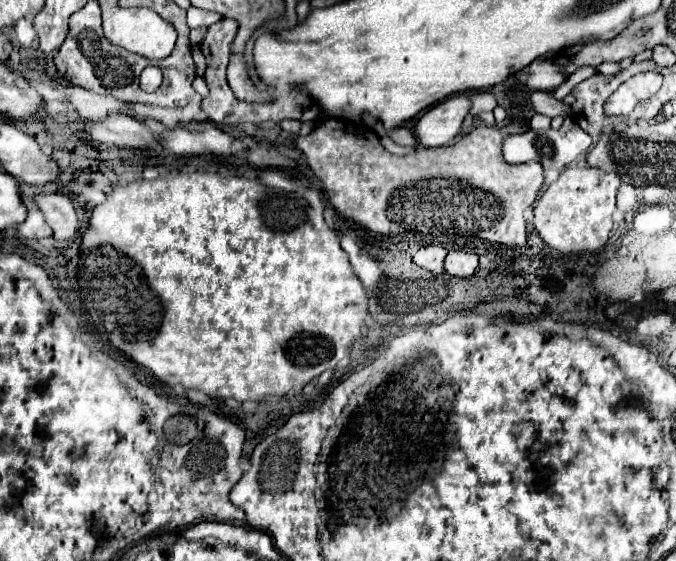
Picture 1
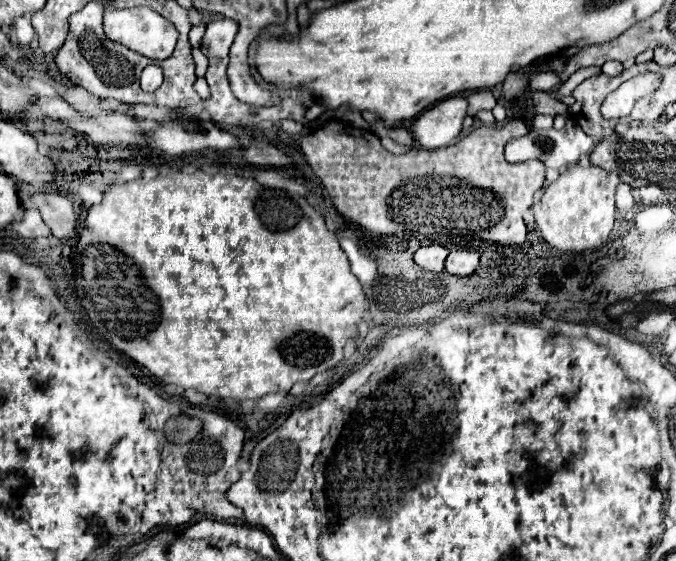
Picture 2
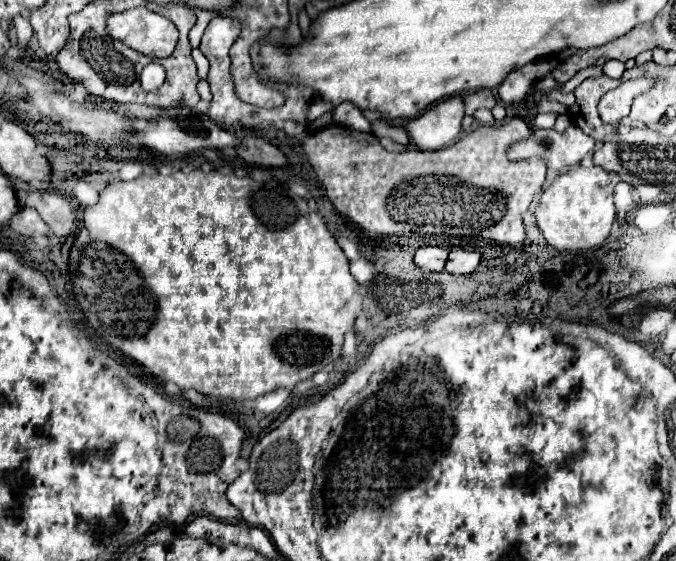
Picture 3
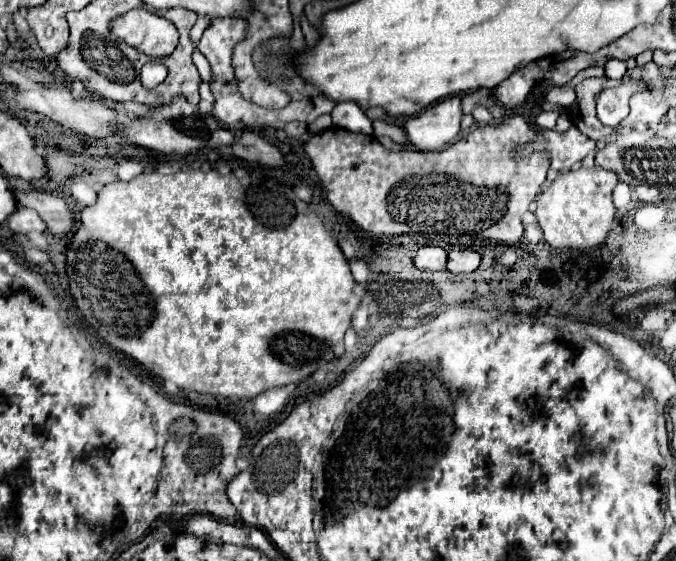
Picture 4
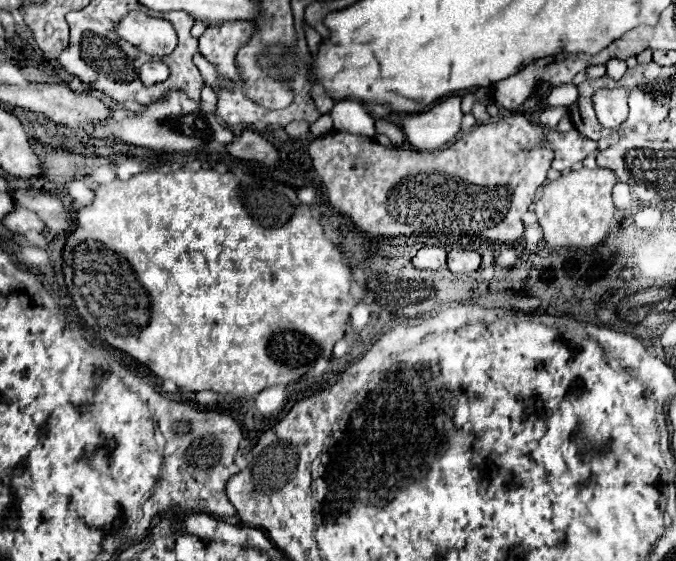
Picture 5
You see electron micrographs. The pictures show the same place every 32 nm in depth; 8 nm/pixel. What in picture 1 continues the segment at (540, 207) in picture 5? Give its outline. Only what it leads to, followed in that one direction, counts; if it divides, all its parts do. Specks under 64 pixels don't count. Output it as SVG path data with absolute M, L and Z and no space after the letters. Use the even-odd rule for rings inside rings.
M566 168L556 182L540 196L534 208L534 228L540 238L560 252L584 252L598 250L608 242L612 230L612 212L616 192L622 180L614 172L598 168Z

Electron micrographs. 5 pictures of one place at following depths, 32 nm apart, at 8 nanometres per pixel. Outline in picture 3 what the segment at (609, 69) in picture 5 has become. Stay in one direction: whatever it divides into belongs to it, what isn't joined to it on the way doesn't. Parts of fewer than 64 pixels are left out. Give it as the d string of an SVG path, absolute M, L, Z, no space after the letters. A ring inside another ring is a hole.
M610 60L603 67L603 73L611 78L620 78L626 70L624 62Z

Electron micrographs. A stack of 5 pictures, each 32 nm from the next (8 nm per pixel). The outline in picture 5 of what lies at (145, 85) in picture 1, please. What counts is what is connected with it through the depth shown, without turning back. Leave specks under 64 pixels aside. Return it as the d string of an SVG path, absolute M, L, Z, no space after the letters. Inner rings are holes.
M146 62L144 66L142 66L142 70L140 70L140 80L146 84L146 86L152 86L152 84L156 84L156 82L162 82L162 80L166 80L168 78L168 72L170 68L166 66L166 64L162 64L162 62Z

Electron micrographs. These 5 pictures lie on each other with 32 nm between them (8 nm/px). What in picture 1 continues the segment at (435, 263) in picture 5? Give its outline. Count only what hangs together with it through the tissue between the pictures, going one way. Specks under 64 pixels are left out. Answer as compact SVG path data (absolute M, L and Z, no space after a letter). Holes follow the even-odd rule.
M424 246L414 254L414 262L434 274L442 274L444 272L444 258L446 258L448 250L440 248L440 246Z

